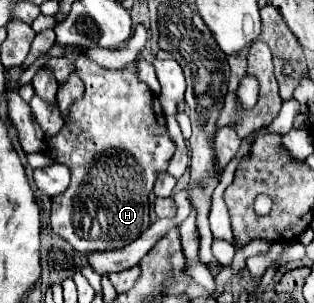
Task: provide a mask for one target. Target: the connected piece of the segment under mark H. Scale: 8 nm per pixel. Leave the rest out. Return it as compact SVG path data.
M81 52L75 60L75 66L79 78L85 82L85 96L71 106L71 124L65 124L63 130L47 142L47 152L71 170L69 188L51 198L51 226L55 234L65 238L77 252L87 256L95 250L123 248L135 242L143 230L147 230L149 194L157 174L167 168L167 162L175 152L175 144L167 134L165 114L157 102L157 96L137 78L133 62L123 70L107 70L95 62L89 62Z

